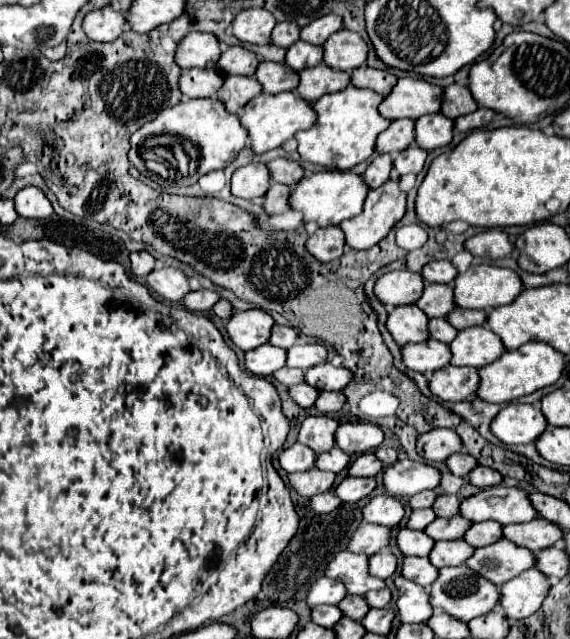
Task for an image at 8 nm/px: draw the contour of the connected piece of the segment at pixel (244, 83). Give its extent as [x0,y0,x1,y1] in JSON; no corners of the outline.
[217,77,263,113]

